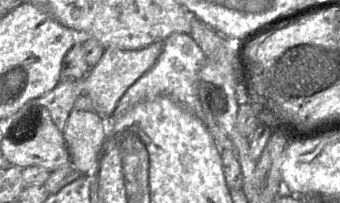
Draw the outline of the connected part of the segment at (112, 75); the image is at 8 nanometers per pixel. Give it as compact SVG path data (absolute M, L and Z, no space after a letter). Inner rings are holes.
M163 41L138 50L106 48L100 61L90 67L83 79L84 93L91 98L94 112L104 119L109 119L127 89L153 67L162 50Z

